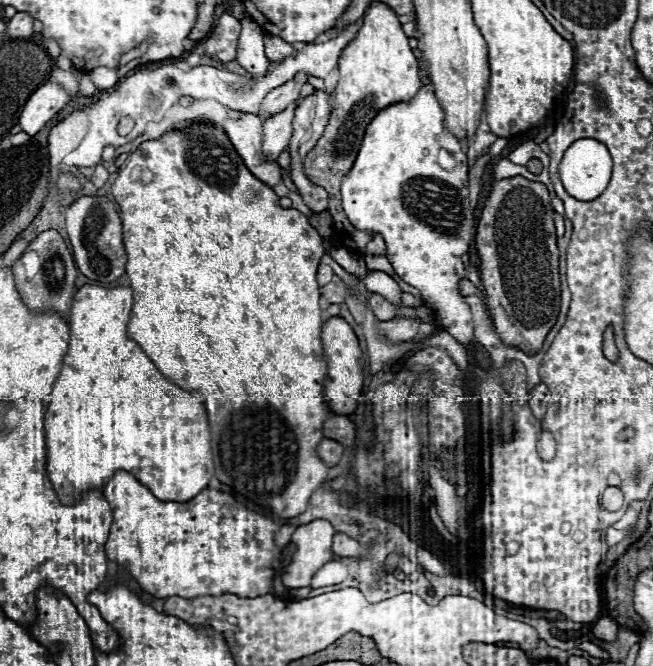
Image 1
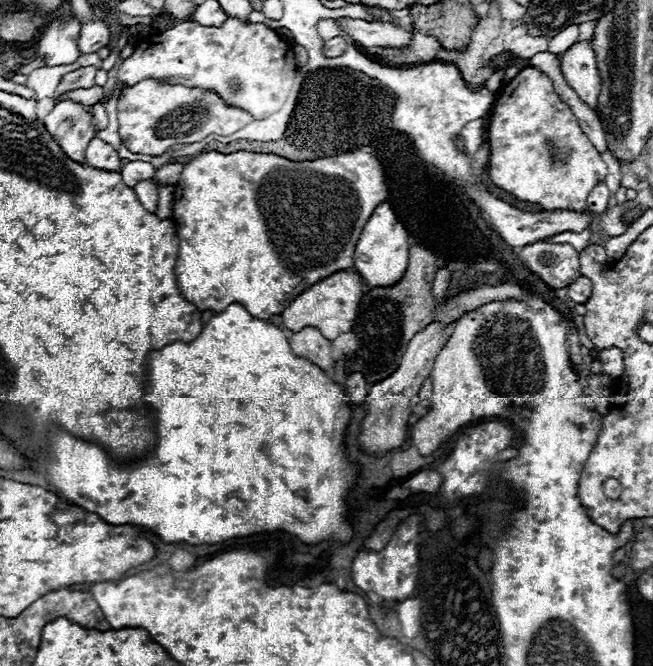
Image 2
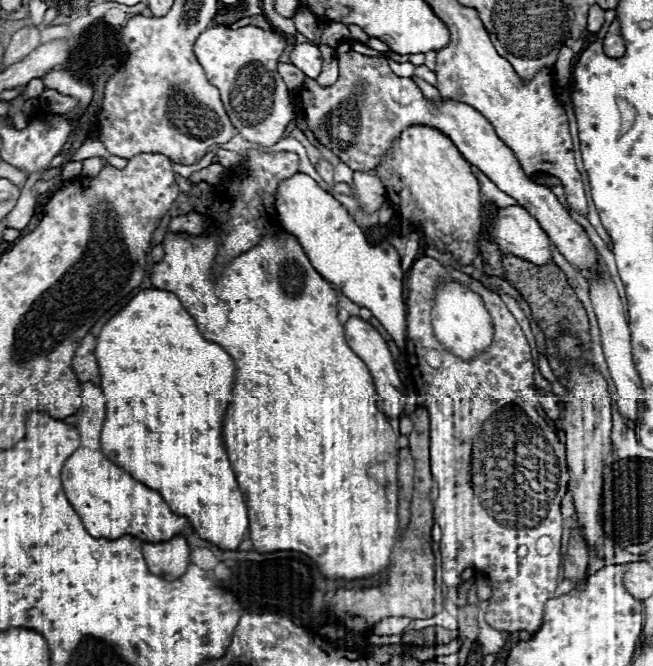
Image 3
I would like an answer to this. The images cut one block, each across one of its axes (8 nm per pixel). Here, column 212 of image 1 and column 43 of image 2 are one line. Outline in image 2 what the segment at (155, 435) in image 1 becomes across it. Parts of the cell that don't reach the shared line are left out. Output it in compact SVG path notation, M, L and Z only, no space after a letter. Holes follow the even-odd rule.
M230 304L224 312L216 314L200 332L200 336L190 342L174 342L164 346L162 350L154 350L148 356L148 388L146 388L146 400L150 402L150 410L156 422L156 436L158 444L154 454L148 458L128 464L128 466L118 466L112 462L112 458L96 444L78 440L64 430L56 430L50 434L50 450L48 450L48 462L42 462L38 466L38 472L48 478L70 502L82 506L88 512L98 514L104 522L120 526L120 524L134 524L148 528L154 532L160 540L166 544L218 544L230 538L246 538L254 534L268 534L268 532L286 532L288 536L300 540L302 544L320 544L328 540L336 540L340 544L350 542L352 538L352 526L348 522L348 492L350 488L356 486L358 474L362 466L358 462L352 462L346 454L346 444L344 444L344 434L350 424L350 418L354 410L348 406L348 398L344 387L336 384L326 376L322 368L312 364L306 358L300 358L292 352L288 338L284 332L268 324L260 318L254 318L242 304Z

